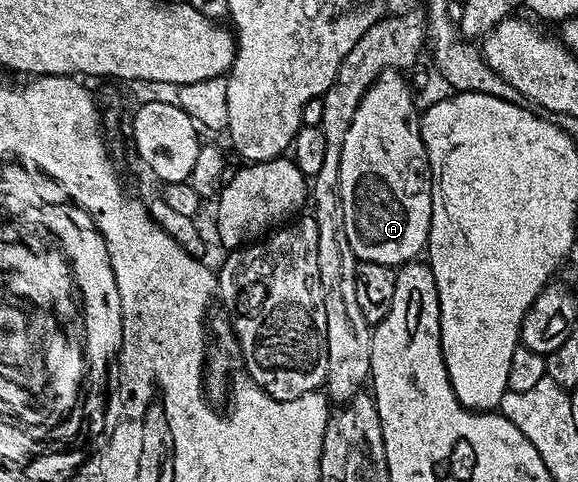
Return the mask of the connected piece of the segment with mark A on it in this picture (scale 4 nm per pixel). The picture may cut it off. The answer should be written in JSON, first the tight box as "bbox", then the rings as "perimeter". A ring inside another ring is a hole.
{"bbox":[339,70,433,268],"perimeter":[[[387,70],[371,84],[351,120],[351,128],[347,128],[347,140],[343,140],[343,156],[339,160],[339,192],[347,244],[351,244],[358,263],[400,268],[426,249],[431,228],[433,176],[429,172],[429,157],[420,129],[415,125],[415,114],[413,118],[413,99],[415,93],[406,75]]]}

